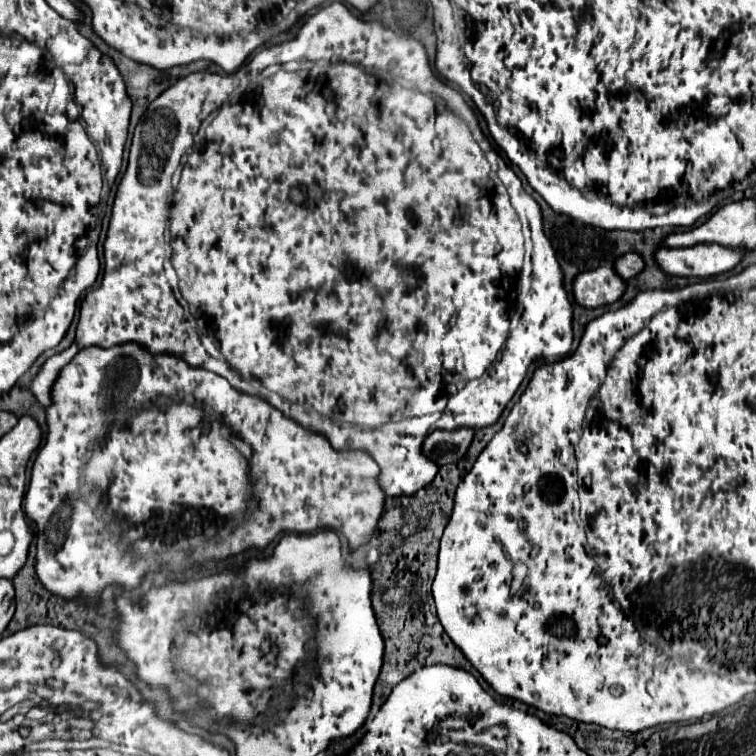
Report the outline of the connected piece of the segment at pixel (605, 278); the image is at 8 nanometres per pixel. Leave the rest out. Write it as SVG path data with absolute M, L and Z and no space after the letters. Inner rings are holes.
M607 265L593 271L583 271L573 279L573 301L587 309L615 303L623 291L625 283Z

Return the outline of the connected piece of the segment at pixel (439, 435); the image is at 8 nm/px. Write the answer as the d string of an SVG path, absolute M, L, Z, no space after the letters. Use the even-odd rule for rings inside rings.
M435 429L425 437L421 453L427 459L435 461L439 467L457 463L465 455L471 439L473 439L473 429L457 429L457 431Z

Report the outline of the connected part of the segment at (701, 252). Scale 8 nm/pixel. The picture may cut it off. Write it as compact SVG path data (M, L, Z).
M703 243L687 249L659 247L653 257L659 269L673 277L713 277L731 271L745 251L727 251L715 243Z

